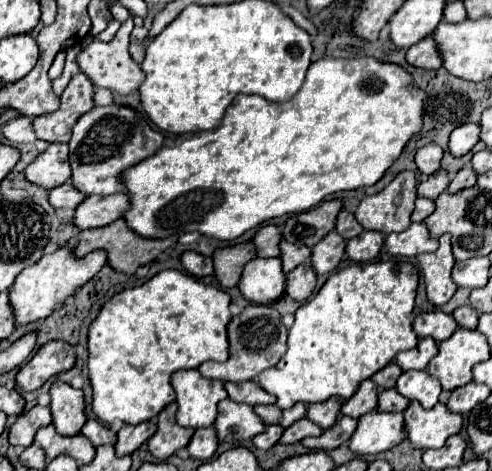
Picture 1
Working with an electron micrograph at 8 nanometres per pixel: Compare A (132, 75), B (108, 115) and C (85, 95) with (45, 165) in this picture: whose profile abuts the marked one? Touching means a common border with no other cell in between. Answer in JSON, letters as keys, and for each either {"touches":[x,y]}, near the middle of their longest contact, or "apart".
{"A":"apart","B":{"touches":[69,161]},"C":{"touches":[58,142]}}

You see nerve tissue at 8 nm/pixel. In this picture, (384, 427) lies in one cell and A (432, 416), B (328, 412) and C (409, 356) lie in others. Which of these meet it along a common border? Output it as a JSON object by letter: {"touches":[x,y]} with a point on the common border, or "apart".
{"A":{"touches":[403,425]},"B":"apart","C":"apart"}

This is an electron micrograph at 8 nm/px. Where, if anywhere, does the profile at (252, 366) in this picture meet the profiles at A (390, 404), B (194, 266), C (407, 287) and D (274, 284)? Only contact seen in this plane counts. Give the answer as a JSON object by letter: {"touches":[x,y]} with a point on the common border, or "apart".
{"A":"apart","B":"apart","C":{"touches":[279,359]},"D":{"touches":[260,303]}}

